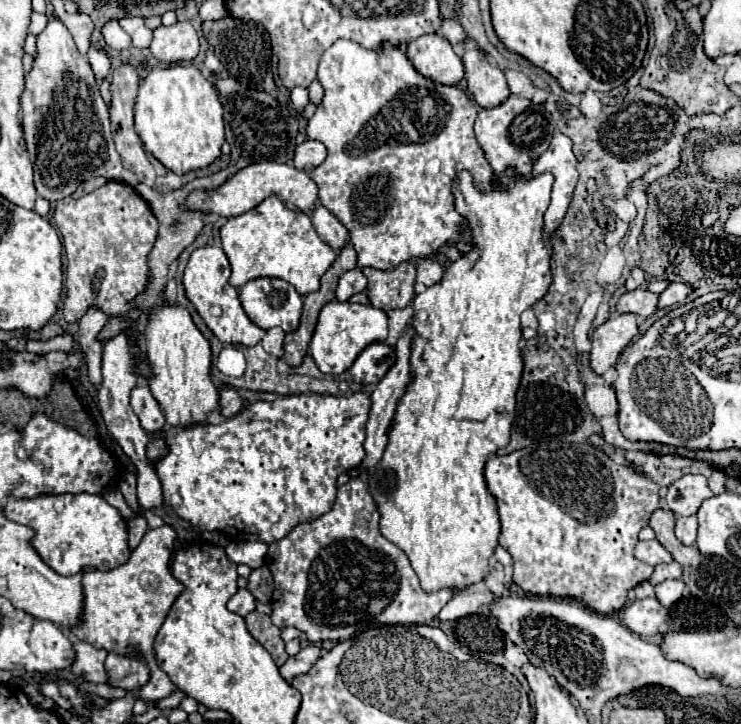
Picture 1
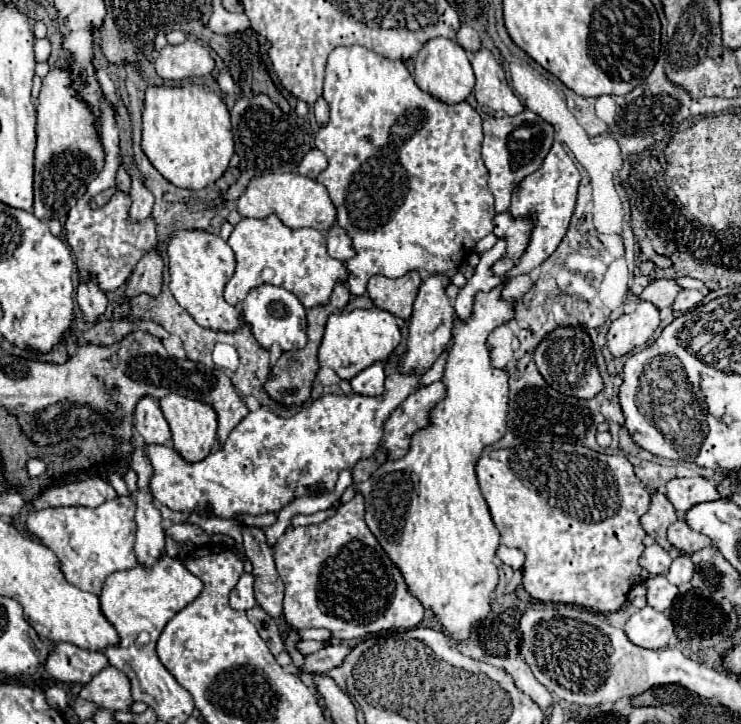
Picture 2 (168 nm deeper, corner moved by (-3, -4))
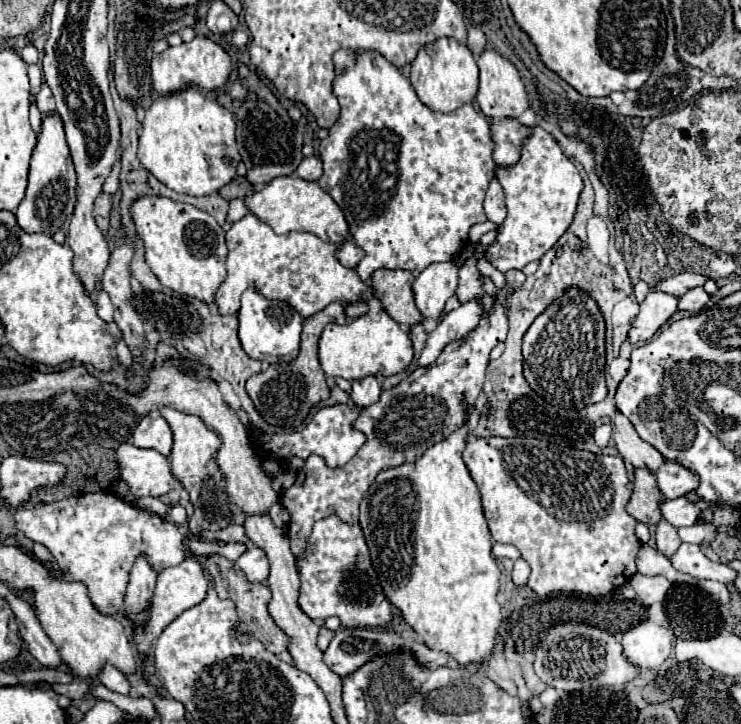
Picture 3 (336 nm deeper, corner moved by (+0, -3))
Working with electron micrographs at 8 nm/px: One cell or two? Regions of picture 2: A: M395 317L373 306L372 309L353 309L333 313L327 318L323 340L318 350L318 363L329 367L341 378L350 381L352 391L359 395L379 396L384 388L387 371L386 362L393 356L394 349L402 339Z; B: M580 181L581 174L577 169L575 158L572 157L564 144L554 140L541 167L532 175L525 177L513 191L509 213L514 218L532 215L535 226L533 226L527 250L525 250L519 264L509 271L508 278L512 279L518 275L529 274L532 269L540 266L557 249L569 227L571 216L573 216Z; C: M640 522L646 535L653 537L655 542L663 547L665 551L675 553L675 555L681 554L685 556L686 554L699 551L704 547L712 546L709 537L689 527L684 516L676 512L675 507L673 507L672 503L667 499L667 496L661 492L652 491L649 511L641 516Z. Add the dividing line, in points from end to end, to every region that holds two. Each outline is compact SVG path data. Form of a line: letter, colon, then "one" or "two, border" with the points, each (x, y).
A: two, border (385, 363), (380, 360), (372, 362), (349, 380)
B: one
C: two, border (679, 515), (667, 528), (666, 538), (672, 545), (686, 553)

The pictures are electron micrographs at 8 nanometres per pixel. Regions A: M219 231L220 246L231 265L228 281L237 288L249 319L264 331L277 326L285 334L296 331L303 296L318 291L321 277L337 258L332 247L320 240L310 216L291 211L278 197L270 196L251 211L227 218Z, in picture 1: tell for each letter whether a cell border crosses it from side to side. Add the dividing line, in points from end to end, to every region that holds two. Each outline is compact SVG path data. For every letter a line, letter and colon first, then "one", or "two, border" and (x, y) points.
A: two, border (237, 288), (252, 278), (272, 276), (289, 282), (302, 296)

